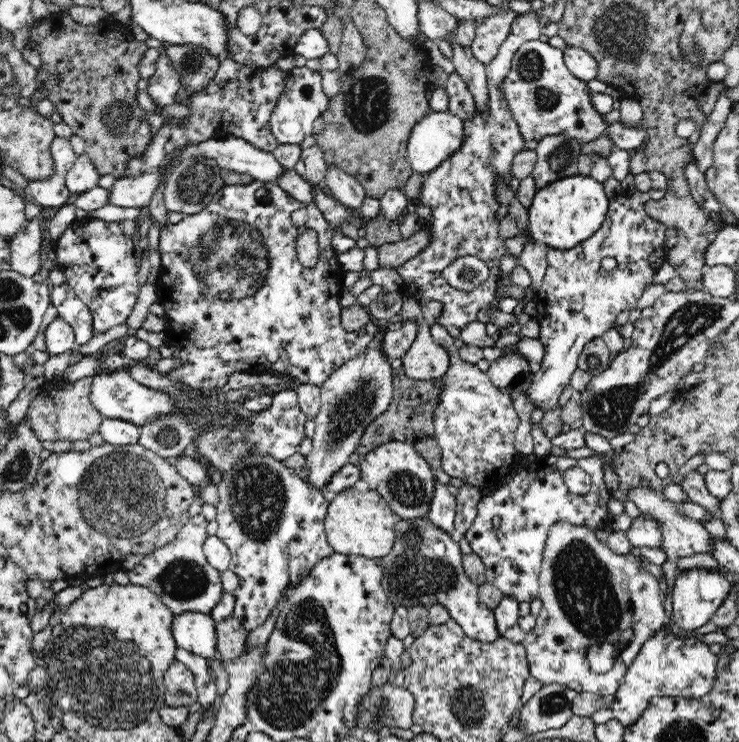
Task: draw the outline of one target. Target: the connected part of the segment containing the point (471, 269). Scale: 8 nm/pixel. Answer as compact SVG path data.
M462 255L442 272L447 283L464 292L472 292L488 278L488 265L474 255Z

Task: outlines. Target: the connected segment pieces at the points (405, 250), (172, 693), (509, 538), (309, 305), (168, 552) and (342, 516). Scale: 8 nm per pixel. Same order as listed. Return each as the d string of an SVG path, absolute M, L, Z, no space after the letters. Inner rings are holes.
M420 231L413 234L408 240L400 242L380 244L376 247L378 254L378 268L395 269L412 256L416 256L420 250L424 250L430 242L430 231Z
M176 658L170 662L163 683L165 706L189 706L198 698L192 671Z
M598 454L586 458L568 455L545 455L536 457L499 489L485 492L478 503L476 518L464 537L470 543L485 566L487 582L492 583L505 596L518 602L532 602L539 595L539 576L548 530L558 521L574 525L589 526L592 530L609 527L612 515L608 515L606 502L612 496L604 484L604 468ZM578 467L592 478L592 490L587 495L572 495L566 487L566 470ZM500 516L500 526L492 526L492 518Z
M253 180L247 185L224 185L212 197L212 200L206 205L204 210L193 215L185 215L178 223L166 223L159 233L159 248L161 257L162 274L158 277L155 289L158 299L164 307L166 319L169 326L165 330L166 346L174 348L174 357L182 361L182 367L167 374L170 381L183 385L188 390L212 394L220 394L221 387L228 383L229 376L234 372L243 372L251 375L269 374L274 371L290 375L301 384L312 384L316 387L322 387L322 384L333 374L340 366L364 354L369 346L376 340L377 324L372 322L360 331L347 331L341 325L340 314L342 307L338 304L338 298L342 294L342 270L336 260L337 251L331 243L332 236L336 232L334 228L320 213L314 202L299 202L292 196L278 187L276 183ZM305 207L307 210L307 221L302 226L295 226L290 214L293 210ZM312 229L318 233L318 260L312 268L306 268L297 257L296 240L302 231Z
M194 515L178 530L172 542L144 555L133 568L126 569L129 582L149 588L173 614L198 612L208 614L223 593L221 573L206 560L203 544L206 540L206 518Z
M356 486L329 496L324 532L329 545L338 554L380 559L392 550L396 542L395 524L400 519L378 492L368 488L358 490Z

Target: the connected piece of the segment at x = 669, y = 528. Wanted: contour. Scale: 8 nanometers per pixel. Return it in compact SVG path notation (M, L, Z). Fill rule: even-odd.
M633 487L628 489L621 488L627 494L626 499L634 502L636 507L640 509L640 514L652 516L661 525L663 534L662 550L666 553L665 561L660 565L663 572L663 579L669 585L673 585L675 577L677 576L678 560L685 556L692 556L692 554L712 554L712 545L710 545L710 533L704 529L701 521L688 518L682 514L679 503L666 499L663 492L656 492L646 487Z

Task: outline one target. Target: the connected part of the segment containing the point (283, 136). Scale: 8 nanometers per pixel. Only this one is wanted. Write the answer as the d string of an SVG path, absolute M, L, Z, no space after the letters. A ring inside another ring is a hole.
M294 67L287 73L286 86L271 112L270 128L279 144L298 144L312 133L314 120L324 112L329 99L322 89L322 77L306 67Z

